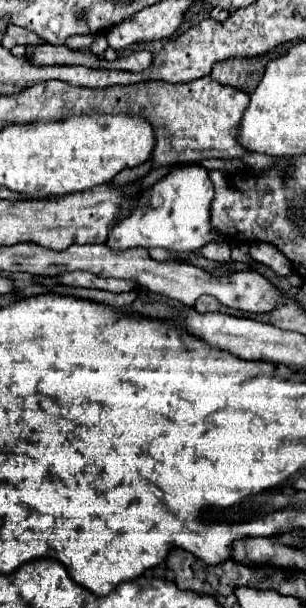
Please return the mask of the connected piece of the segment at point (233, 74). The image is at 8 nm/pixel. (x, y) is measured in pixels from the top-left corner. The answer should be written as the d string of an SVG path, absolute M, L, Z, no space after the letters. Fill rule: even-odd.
M279 46L277 50L263 54L263 56L255 56L255 58L233 58L233 60L223 60L217 62L213 66L211 78L219 84L225 86L233 86L237 90L243 90L247 94L251 94L257 84L261 82L263 74L265 74L265 66L269 60L281 56L287 50L287 46Z

